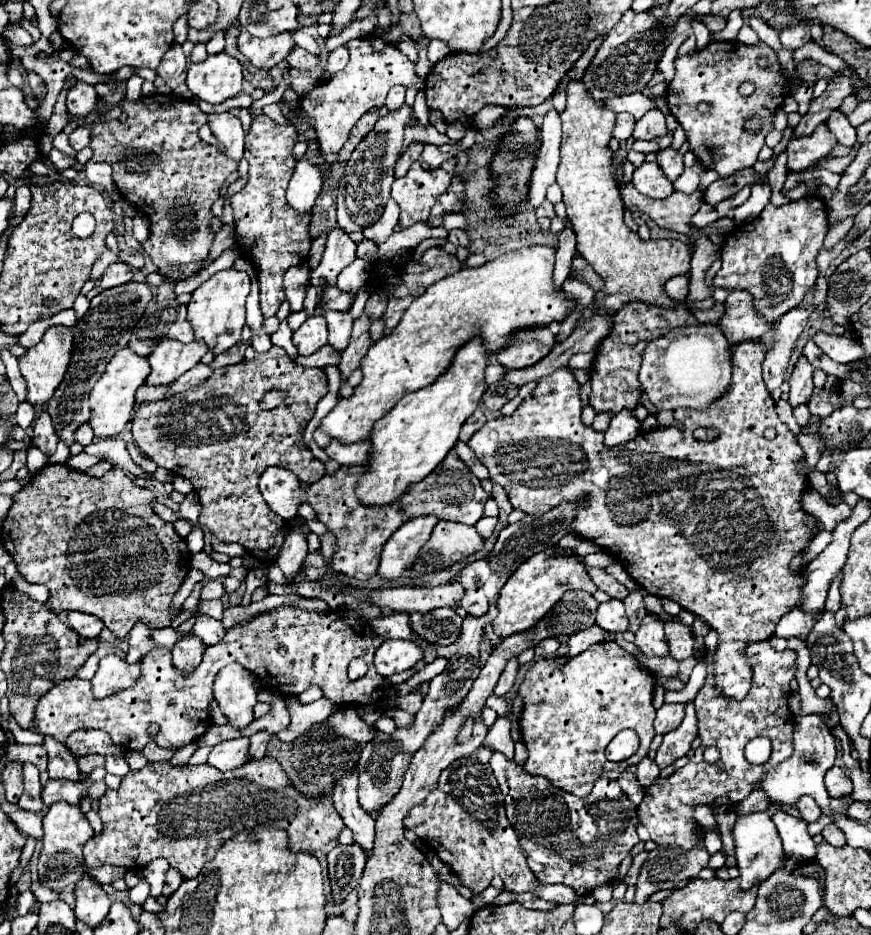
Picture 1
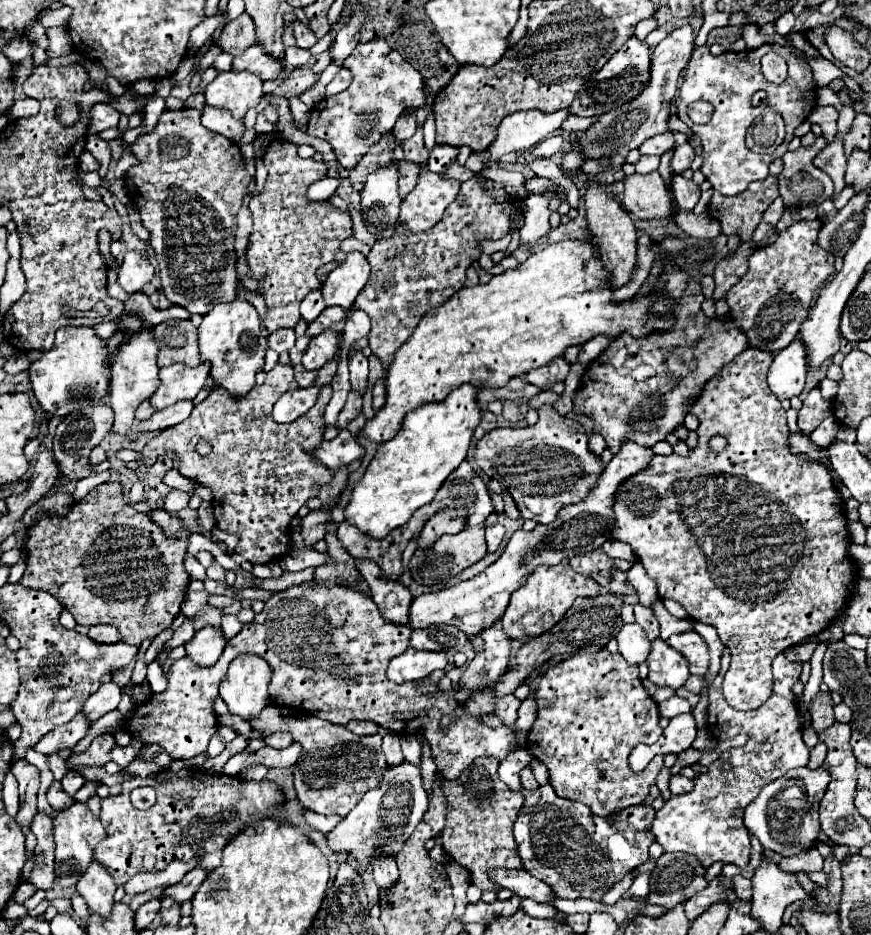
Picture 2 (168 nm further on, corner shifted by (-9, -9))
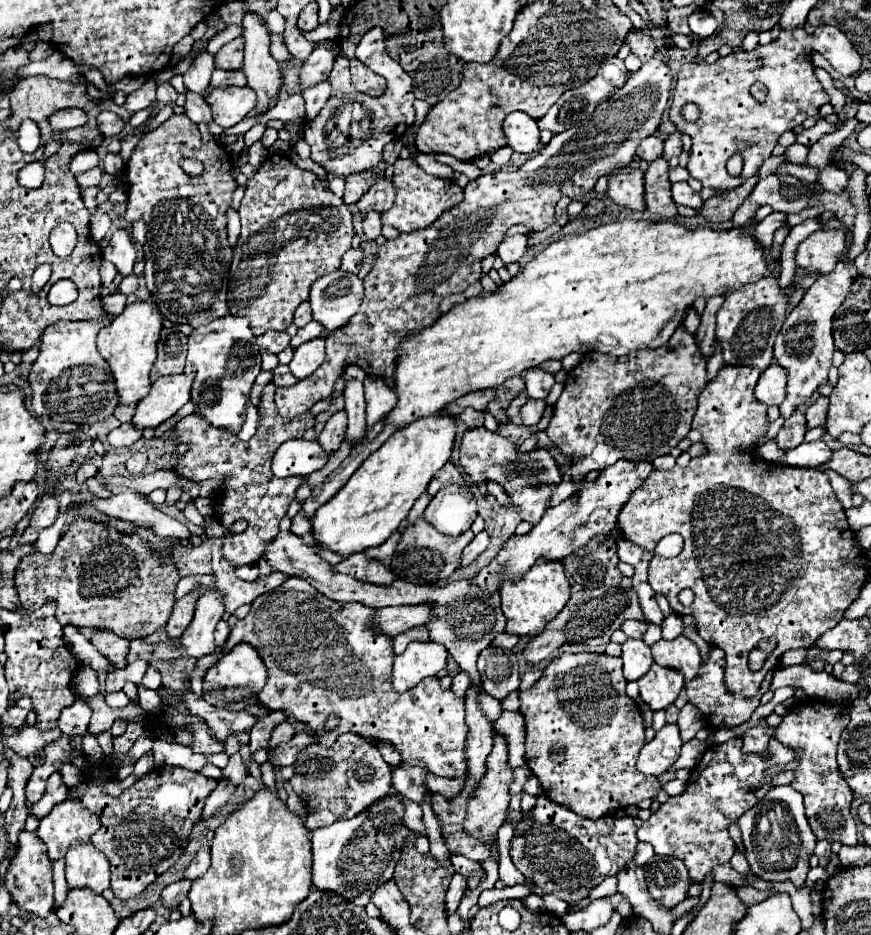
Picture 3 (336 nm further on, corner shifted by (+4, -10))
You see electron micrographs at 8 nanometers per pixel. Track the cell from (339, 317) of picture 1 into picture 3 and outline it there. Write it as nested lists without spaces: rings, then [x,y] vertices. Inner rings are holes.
[[[350,381],[344,389],[346,399],[346,415],[348,415],[348,431],[346,441],[356,443],[366,437],[366,401],[364,401],[364,389],[360,381]]]

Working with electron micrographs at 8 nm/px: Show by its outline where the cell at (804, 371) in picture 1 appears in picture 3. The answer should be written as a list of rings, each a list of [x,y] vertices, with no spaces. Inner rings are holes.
[[[796,411],[796,413],[784,423],[784,427],[782,427],[782,429],[778,431],[778,435],[776,435],[778,449],[790,451],[790,449],[798,447],[798,445],[804,441],[804,433],[806,433],[804,413],[802,413],[802,411]]]

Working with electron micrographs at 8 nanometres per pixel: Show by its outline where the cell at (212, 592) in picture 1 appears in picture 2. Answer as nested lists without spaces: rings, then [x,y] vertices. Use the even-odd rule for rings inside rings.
[[[185,618],[183,620],[183,624],[173,632],[173,636],[171,636],[171,640],[165,644],[165,646],[171,646],[171,648],[175,648],[175,646],[179,646],[179,644],[185,644],[191,636],[195,634],[195,628],[193,628],[193,620],[189,620],[189,618]]]

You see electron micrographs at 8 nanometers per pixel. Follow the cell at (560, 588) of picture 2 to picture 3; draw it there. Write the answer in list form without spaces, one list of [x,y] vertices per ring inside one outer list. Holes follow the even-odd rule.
[[[540,559],[518,581],[504,581],[500,595],[502,611],[506,615],[506,633],[536,637],[538,633],[542,633],[546,623],[550,623],[562,611],[562,607],[570,599],[570,583],[564,575],[564,565],[560,561]]]

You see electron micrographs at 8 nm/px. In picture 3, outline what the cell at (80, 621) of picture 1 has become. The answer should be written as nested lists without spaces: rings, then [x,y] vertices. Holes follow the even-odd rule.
[[[94,631],[90,641],[112,665],[116,665],[120,669],[124,669],[128,665],[126,663],[126,655],[128,655],[128,647],[130,647],[128,639],[122,639],[118,635],[114,635],[112,631]]]

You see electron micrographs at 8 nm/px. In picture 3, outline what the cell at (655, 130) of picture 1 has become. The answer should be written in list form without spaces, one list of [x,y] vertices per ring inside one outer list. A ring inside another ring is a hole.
[[[652,135],[652,137],[642,139],[642,143],[638,145],[638,157],[650,163],[650,161],[654,161],[654,159],[658,159],[662,155],[662,149],[664,149],[662,139]]]

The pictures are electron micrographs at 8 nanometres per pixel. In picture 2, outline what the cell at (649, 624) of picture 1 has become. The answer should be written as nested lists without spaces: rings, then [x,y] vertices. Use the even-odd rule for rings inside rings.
[[[655,638],[651,642],[647,664],[649,664],[649,678],[657,686],[671,686],[677,690],[689,678],[687,660],[661,638]]]

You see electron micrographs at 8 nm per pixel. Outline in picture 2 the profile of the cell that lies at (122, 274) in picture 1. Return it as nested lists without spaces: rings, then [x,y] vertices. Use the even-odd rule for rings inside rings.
[[[125,252],[119,266],[119,286],[125,292],[139,292],[145,284],[153,280],[153,266],[139,252]]]

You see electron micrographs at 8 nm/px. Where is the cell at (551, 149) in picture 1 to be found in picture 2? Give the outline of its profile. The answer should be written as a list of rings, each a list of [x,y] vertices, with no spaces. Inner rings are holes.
[[[531,194],[523,200],[523,218],[525,224],[519,230],[521,242],[535,242],[549,232],[549,196],[545,194]]]

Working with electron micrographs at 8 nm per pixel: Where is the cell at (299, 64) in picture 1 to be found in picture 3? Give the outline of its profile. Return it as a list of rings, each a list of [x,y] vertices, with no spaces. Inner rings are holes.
[[[270,33],[270,53],[272,53],[272,57],[274,57],[278,63],[284,63],[284,61],[292,59],[292,55],[286,51],[284,37],[282,37],[282,35]]]

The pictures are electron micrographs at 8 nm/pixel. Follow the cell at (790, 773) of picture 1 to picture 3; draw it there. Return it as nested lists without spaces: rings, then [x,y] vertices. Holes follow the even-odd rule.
[[[790,785],[772,787],[768,795],[738,819],[742,829],[742,841],[746,847],[746,859],[750,863],[750,871],[770,883],[792,881],[796,887],[804,887],[808,875],[808,859],[814,853],[816,837],[810,831],[808,819],[804,815],[802,793],[794,791]]]

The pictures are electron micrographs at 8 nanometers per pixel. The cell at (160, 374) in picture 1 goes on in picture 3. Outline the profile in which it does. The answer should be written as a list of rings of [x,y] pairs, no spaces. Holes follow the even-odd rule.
[[[166,375],[156,379],[150,393],[138,401],[132,425],[138,429],[156,429],[190,401],[190,387],[192,375]]]

